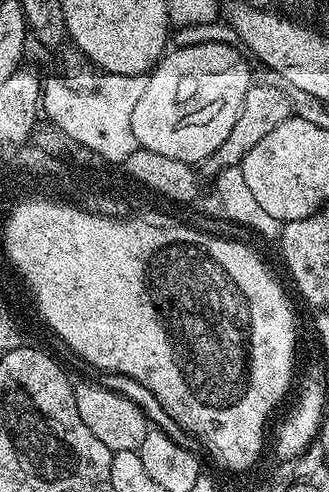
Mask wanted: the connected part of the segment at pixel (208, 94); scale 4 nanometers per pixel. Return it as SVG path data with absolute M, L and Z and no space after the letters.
M191 43L164 54L146 76L144 92L134 106L132 129L139 147L192 165L202 164L214 151L221 149L221 141L229 137L237 122L237 113L241 113L241 105L245 105L245 93L249 93L253 85L248 56L235 47L227 43Z

